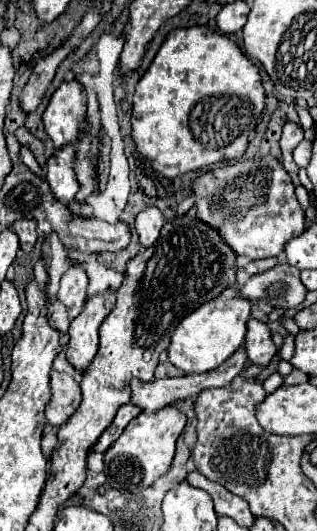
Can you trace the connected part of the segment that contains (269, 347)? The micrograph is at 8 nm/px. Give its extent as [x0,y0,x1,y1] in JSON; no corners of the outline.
[246,319,276,367]

